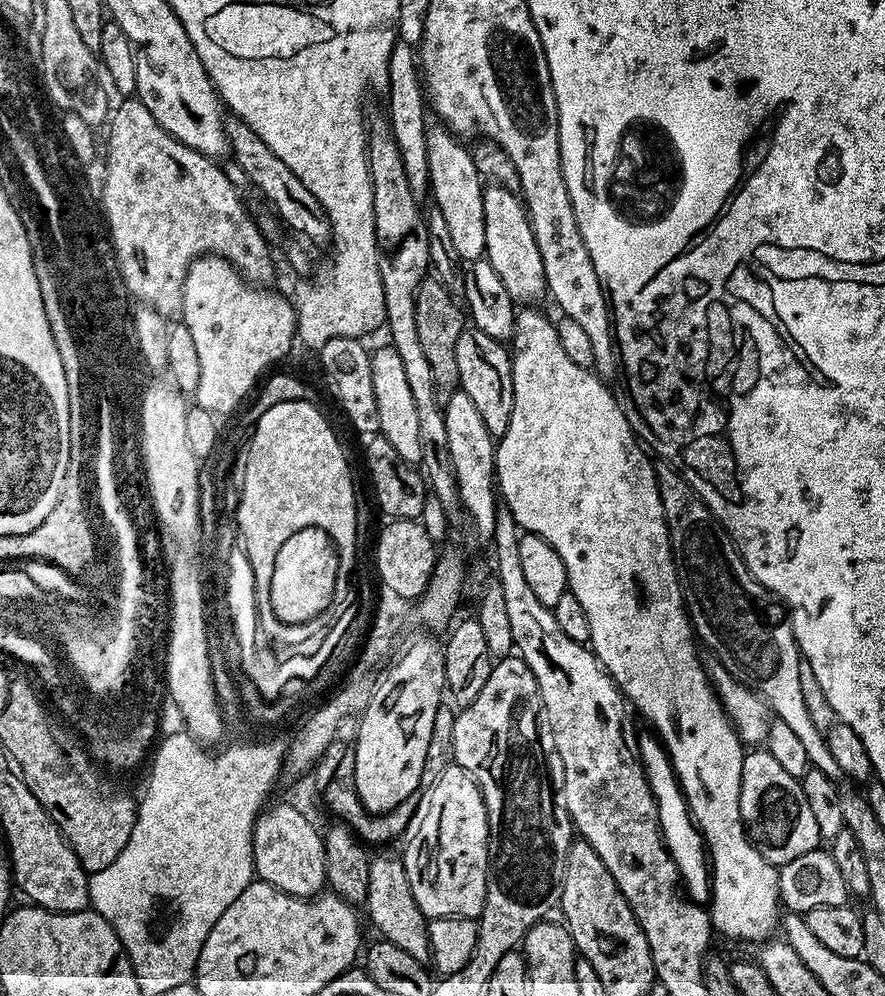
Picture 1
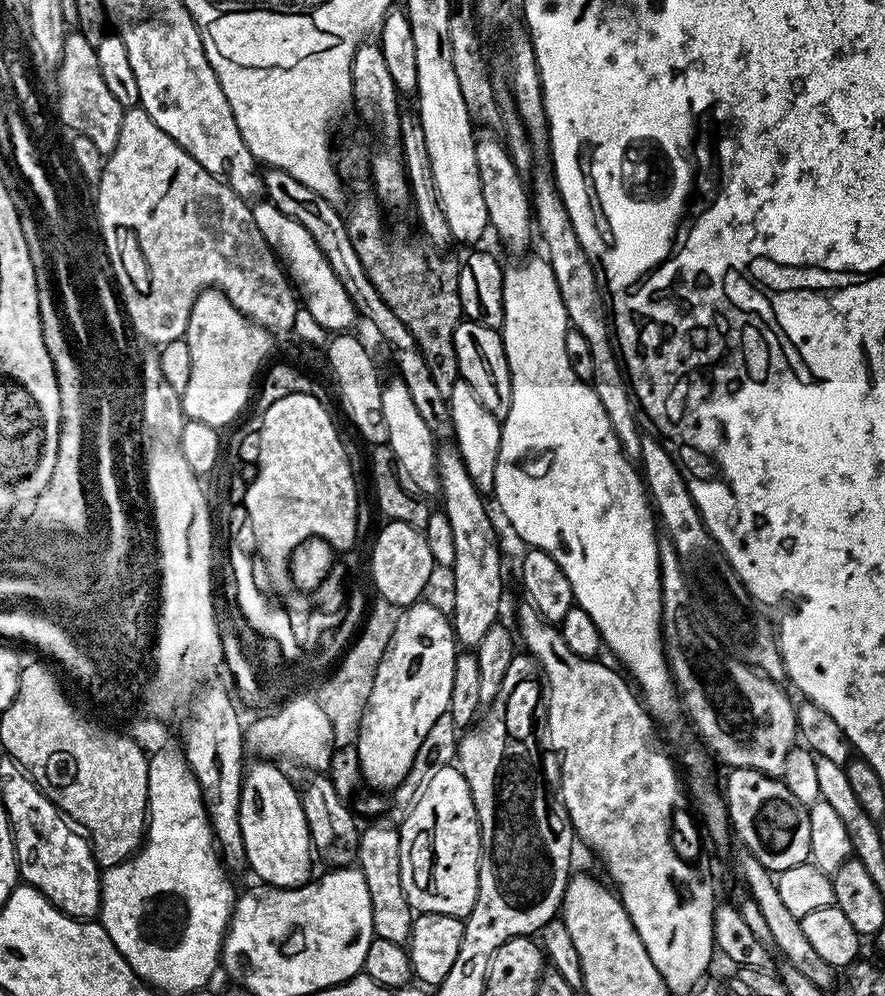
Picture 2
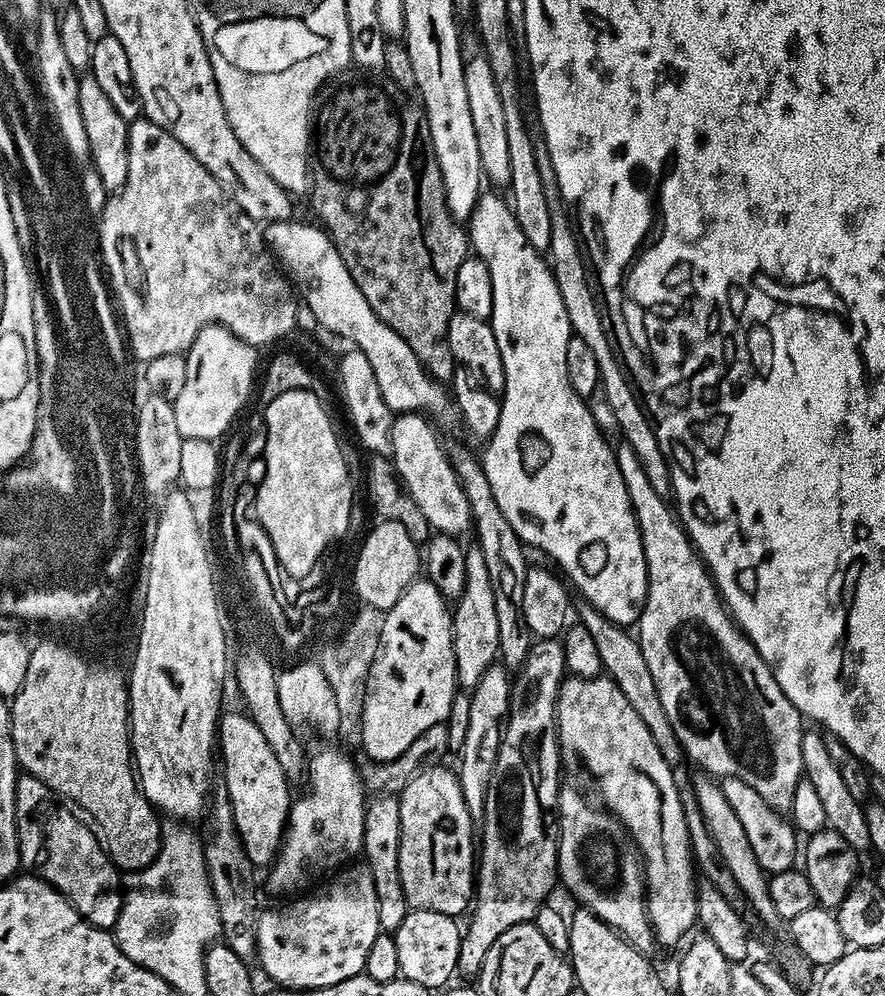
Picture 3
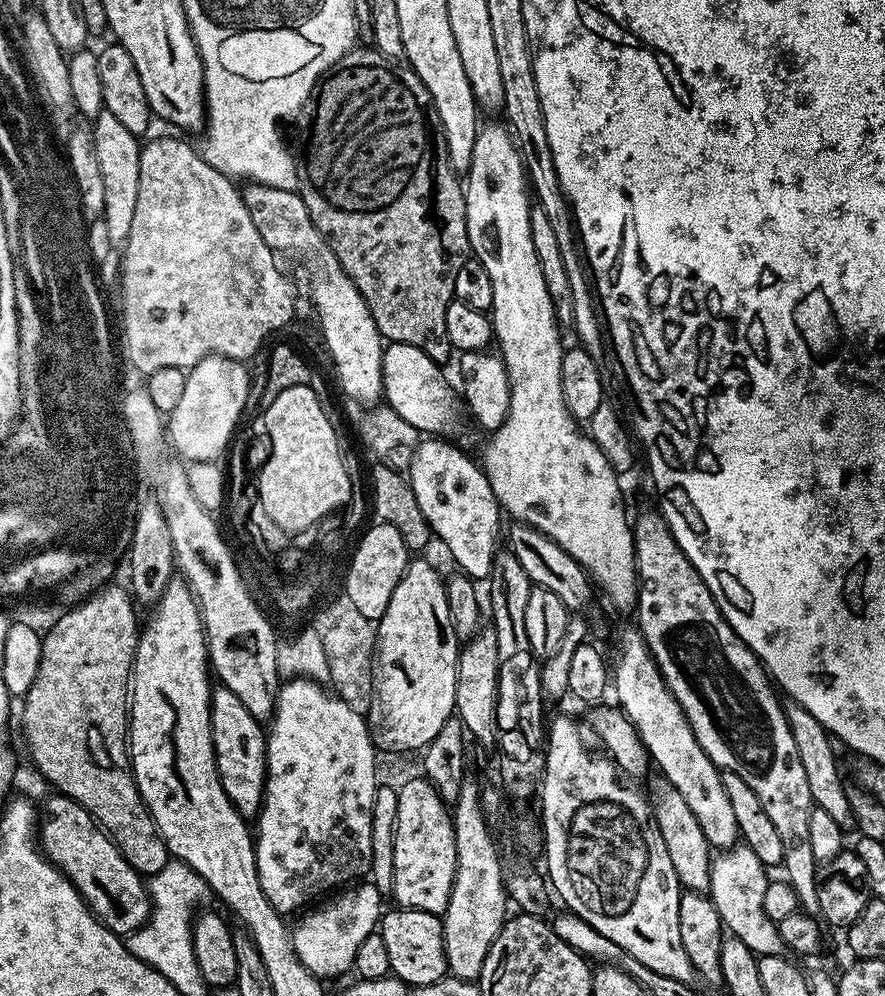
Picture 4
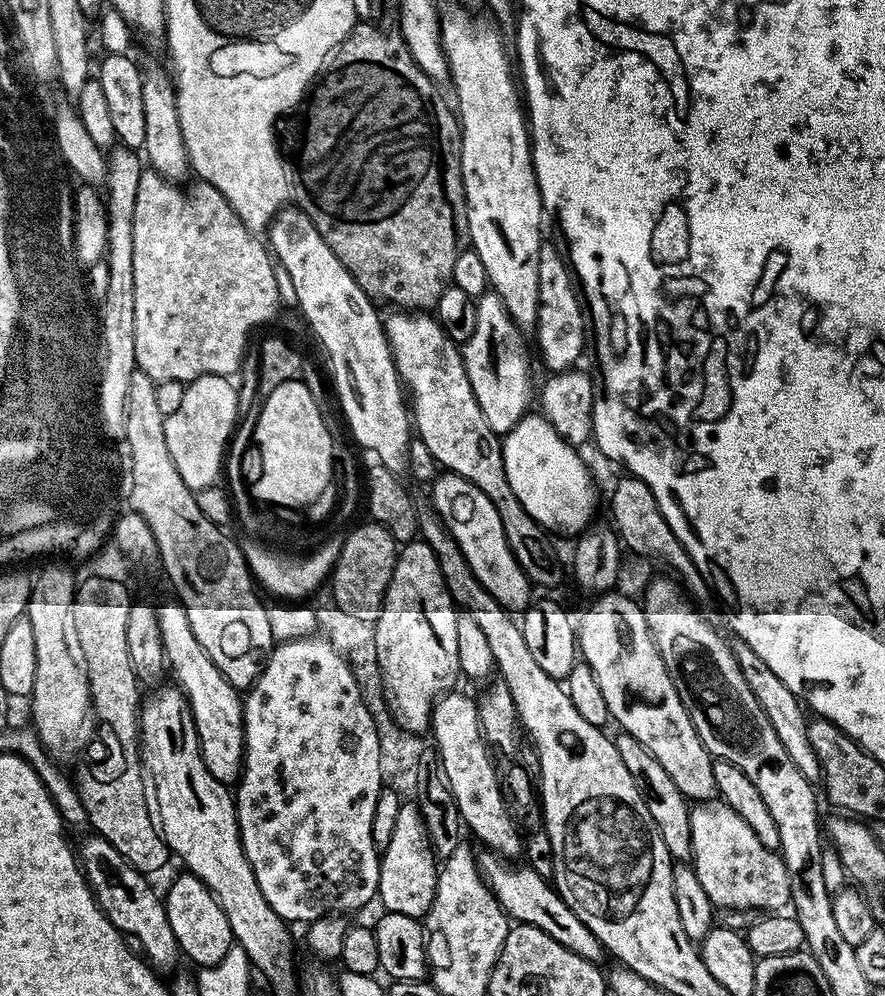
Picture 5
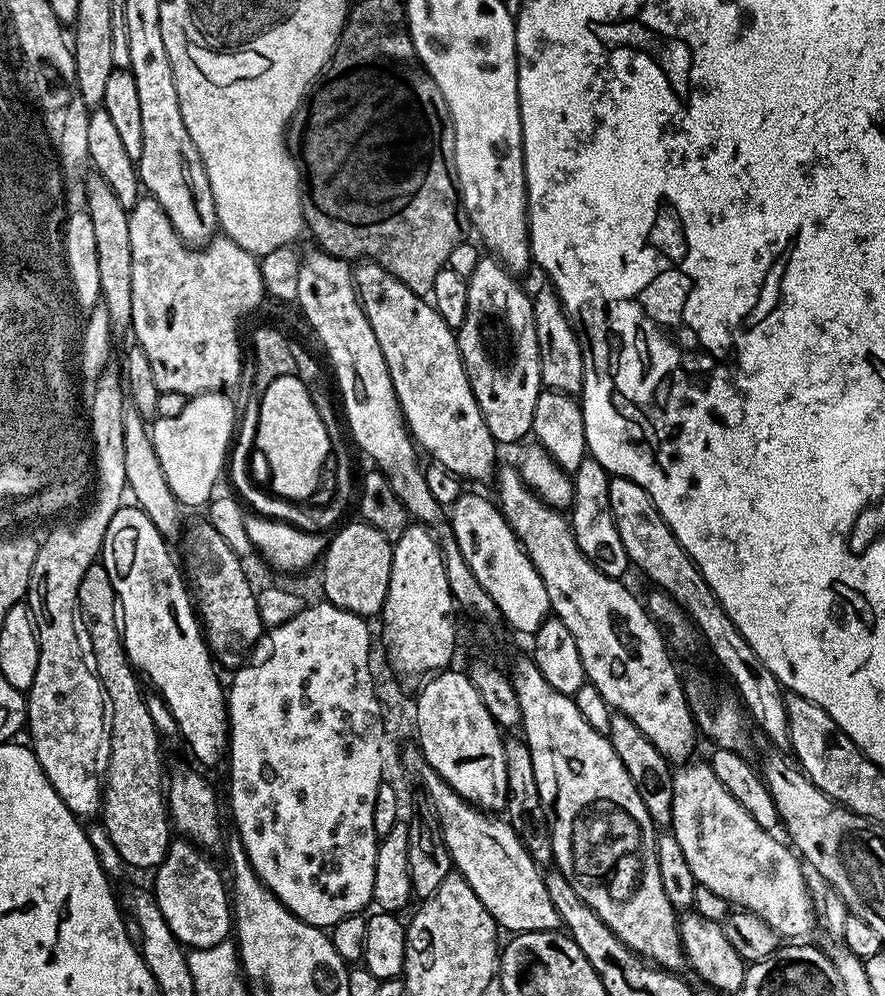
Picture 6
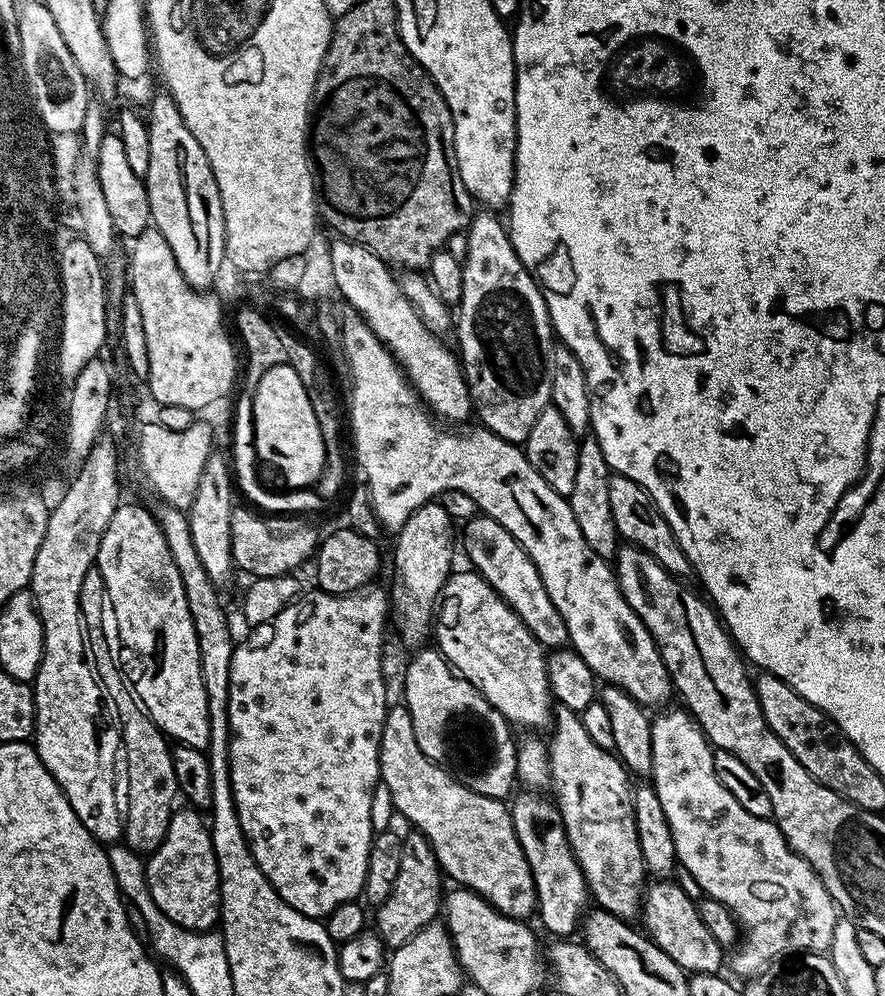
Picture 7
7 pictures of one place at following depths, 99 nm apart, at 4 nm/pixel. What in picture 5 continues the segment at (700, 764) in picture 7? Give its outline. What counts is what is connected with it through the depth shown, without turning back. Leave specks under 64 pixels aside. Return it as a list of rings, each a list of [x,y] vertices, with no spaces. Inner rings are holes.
[[[697,803],[690,811],[690,834],[690,863],[713,905],[737,910],[780,912],[791,903],[786,866],[779,851],[762,846],[754,830],[750,830],[750,826],[746,826],[746,822],[742,822],[742,818],[738,818],[738,814],[734,814],[728,804]],[[771,890],[777,890],[773,900],[769,900],[772,896]]]

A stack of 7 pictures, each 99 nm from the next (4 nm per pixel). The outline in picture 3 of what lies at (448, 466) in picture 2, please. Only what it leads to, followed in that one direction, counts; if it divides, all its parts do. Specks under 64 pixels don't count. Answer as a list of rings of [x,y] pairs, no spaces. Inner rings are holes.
[[[479,546],[469,547],[466,551],[466,590],[462,590],[452,612],[452,649],[456,663],[456,682],[464,690],[475,688],[482,674],[486,674],[486,670],[497,661],[500,654],[494,589],[490,586],[486,557]]]

